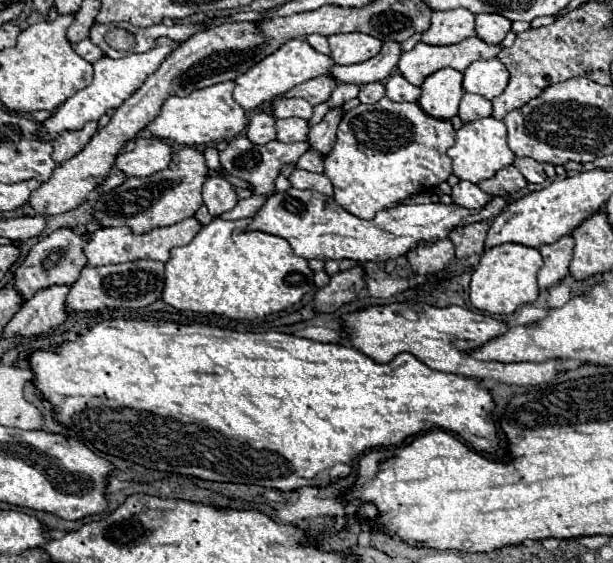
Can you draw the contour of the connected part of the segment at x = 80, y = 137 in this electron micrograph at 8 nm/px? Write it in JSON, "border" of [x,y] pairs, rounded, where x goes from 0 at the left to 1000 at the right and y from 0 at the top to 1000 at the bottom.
{"border":[[[147,215],[147,218],[140,218],[137,229],[117,233],[117,236],[104,236],[95,247],[88,247],[88,254],[85,254],[85,261],[88,261],[85,282],[98,293],[98,290],[117,282],[121,275],[127,275],[137,265],[137,258],[150,247],[157,229],[160,229],[160,218]]]}

